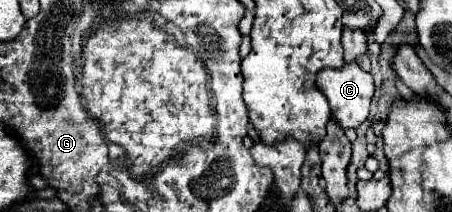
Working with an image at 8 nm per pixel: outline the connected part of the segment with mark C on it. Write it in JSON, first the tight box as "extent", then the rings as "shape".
{"extent":[317,64,373,130],"shape":[[[345,64],[339,70],[327,68],[323,72],[319,72],[317,78],[317,88],[327,96],[329,106],[331,106],[331,116],[335,118],[335,122],[347,130],[347,128],[359,128],[367,116],[369,116],[369,108],[371,108],[371,100],[373,100],[373,76],[369,72],[363,72],[357,64]]]}

